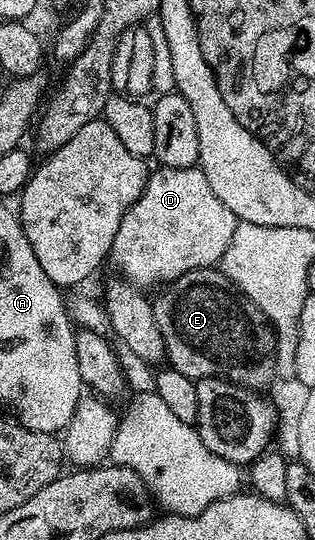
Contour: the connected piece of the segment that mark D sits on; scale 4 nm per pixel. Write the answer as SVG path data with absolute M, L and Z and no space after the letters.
M197 166L157 168L115 232L111 262L121 269L120 277L136 287L156 287L192 270L216 267L235 236L238 221L231 208L211 192L207 176Z

